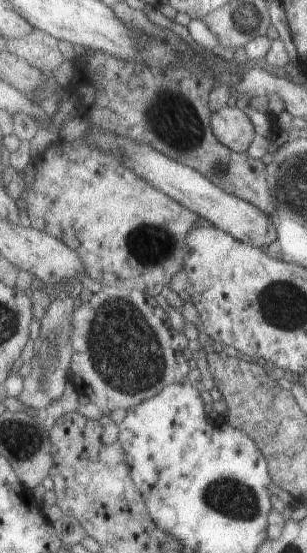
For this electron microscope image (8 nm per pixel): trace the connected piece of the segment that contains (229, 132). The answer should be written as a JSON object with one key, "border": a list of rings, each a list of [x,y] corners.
{"border":[[[227,106],[215,113],[214,128],[219,139],[238,152],[249,152],[258,136],[252,116],[237,106]]]}

